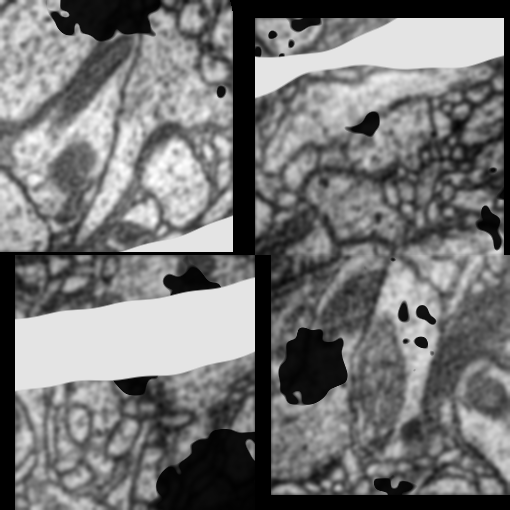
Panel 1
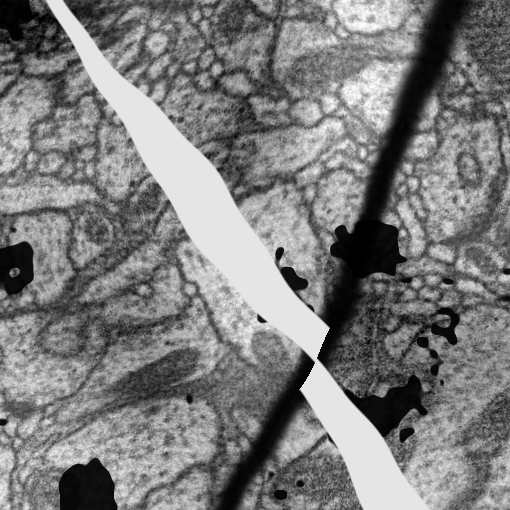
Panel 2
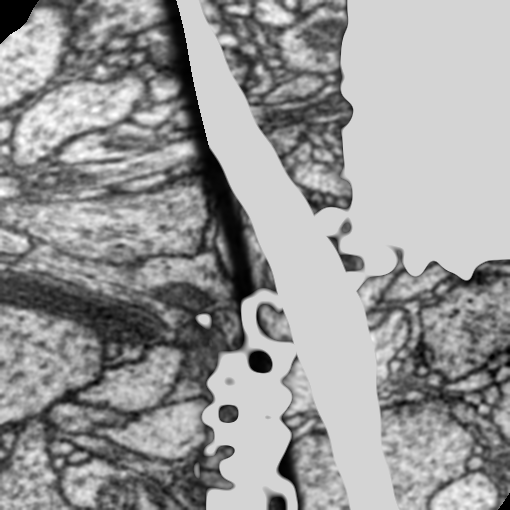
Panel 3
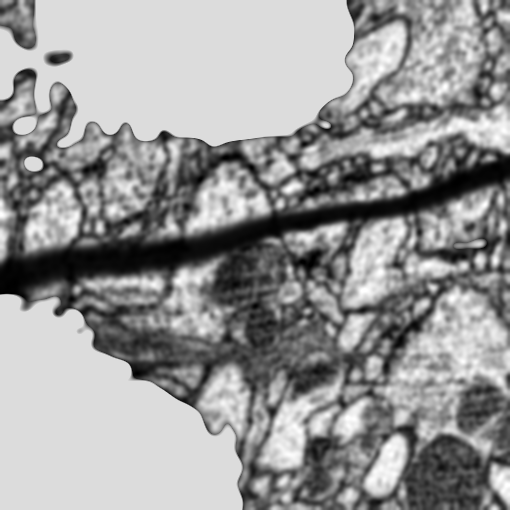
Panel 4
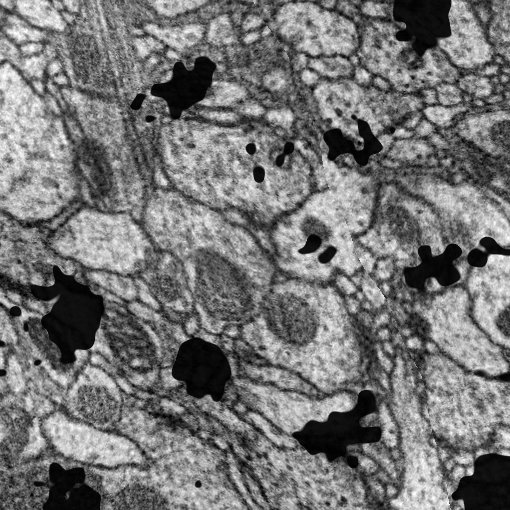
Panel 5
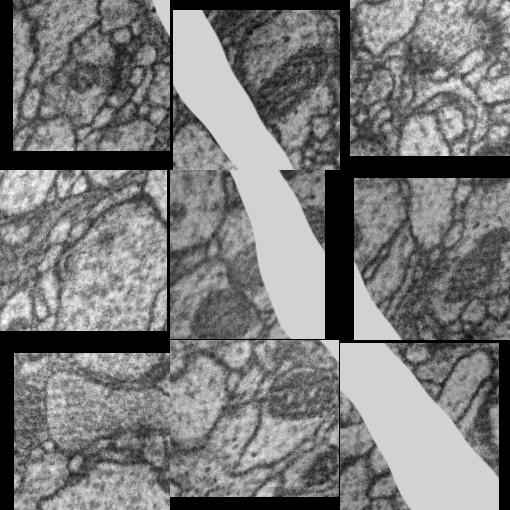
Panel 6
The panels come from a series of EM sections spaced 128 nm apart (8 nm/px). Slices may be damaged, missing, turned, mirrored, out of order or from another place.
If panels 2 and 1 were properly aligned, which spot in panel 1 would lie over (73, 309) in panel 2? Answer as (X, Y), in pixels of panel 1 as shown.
(148, 158)

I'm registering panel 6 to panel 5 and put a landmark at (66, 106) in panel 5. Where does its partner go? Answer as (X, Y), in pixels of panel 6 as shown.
(77, 450)

